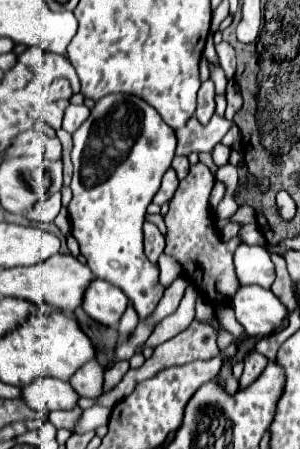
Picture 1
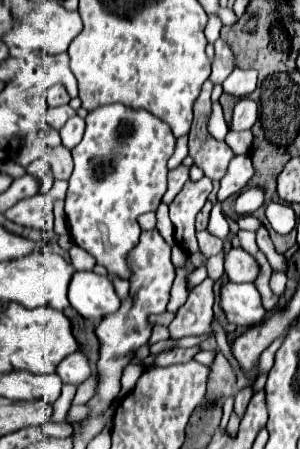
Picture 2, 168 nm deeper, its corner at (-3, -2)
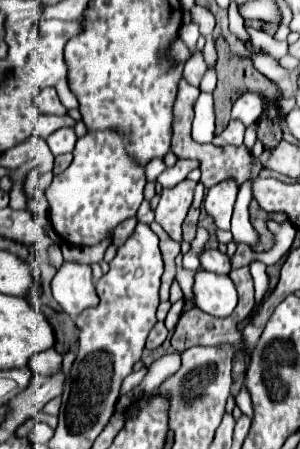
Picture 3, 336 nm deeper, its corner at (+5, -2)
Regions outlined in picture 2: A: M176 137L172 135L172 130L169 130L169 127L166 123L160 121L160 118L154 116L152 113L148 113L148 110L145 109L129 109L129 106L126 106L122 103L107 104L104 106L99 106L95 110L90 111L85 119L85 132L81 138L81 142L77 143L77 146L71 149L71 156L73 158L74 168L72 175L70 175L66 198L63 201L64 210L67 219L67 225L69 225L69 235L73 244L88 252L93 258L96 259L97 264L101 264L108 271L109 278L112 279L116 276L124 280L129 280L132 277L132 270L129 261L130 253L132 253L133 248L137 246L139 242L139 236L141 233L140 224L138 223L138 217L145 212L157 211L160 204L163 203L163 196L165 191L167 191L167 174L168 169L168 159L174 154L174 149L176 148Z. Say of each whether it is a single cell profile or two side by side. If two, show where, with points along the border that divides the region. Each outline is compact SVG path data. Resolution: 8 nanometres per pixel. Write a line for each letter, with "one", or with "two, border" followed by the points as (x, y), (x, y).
A: one

